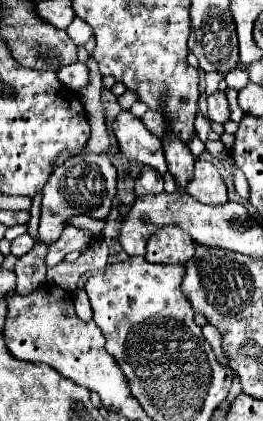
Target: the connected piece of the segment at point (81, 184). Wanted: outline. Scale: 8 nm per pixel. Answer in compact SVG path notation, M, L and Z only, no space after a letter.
M79 153L59 165L43 187L43 209L39 223L39 243L55 243L61 237L63 221L71 215L89 215L93 219L107 219L111 201L115 197L117 171L105 153Z

